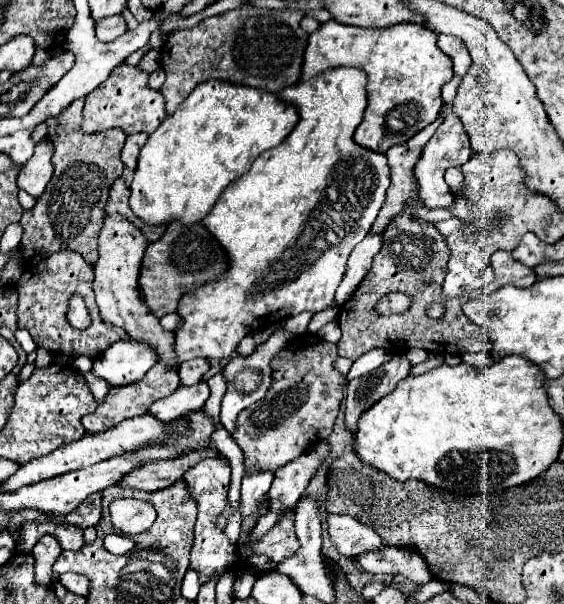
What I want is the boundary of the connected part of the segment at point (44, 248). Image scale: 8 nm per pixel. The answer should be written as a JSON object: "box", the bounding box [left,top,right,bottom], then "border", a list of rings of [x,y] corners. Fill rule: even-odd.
{"box":[20,100,126,266],"border":[[[78,100],[56,118],[46,120],[48,138],[54,144],[54,176],[46,186],[46,192],[36,200],[32,210],[26,210],[20,224],[24,228],[22,236],[22,256],[26,266],[38,264],[44,256],[60,250],[80,252],[88,264],[98,260],[98,234],[102,230],[104,206],[108,202],[110,186],[122,176],[120,150],[124,146],[126,134],[120,128],[110,128],[96,134],[78,132]]]}

